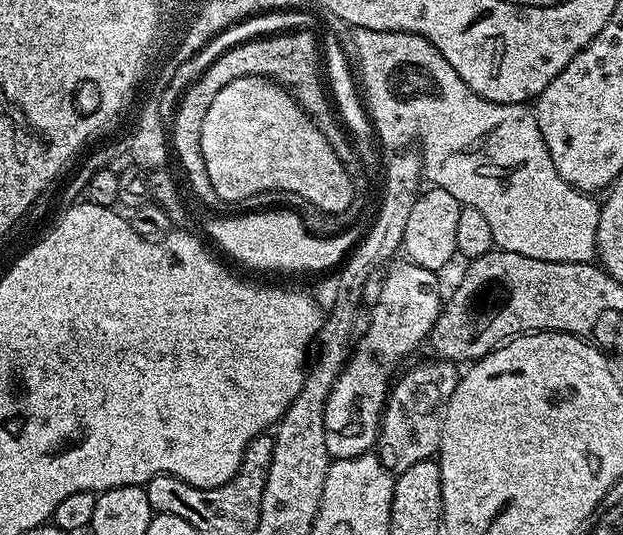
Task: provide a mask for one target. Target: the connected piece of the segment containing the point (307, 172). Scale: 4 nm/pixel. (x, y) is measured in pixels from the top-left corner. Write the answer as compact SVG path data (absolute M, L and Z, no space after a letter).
M244 77L227 83L227 87L215 95L203 119L201 146L212 196L221 201L245 201L256 193L278 189L281 193L294 193L310 201L325 213L345 213L354 208L352 180L339 156L292 92L272 77Z

